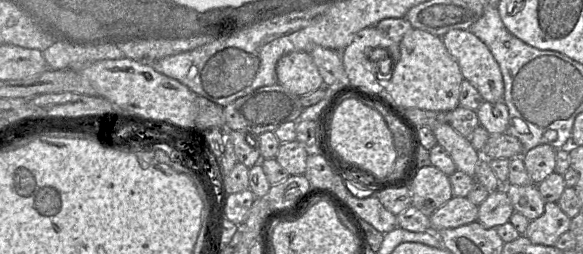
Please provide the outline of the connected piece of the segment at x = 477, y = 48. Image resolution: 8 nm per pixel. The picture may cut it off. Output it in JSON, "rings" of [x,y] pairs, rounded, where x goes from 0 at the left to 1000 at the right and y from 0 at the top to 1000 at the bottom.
{"rings":[[[779,114],[758,161],[782,236],[792,299],[840,406],[863,394],[864,327],[856,256],[837,185],[804,118]]]}

